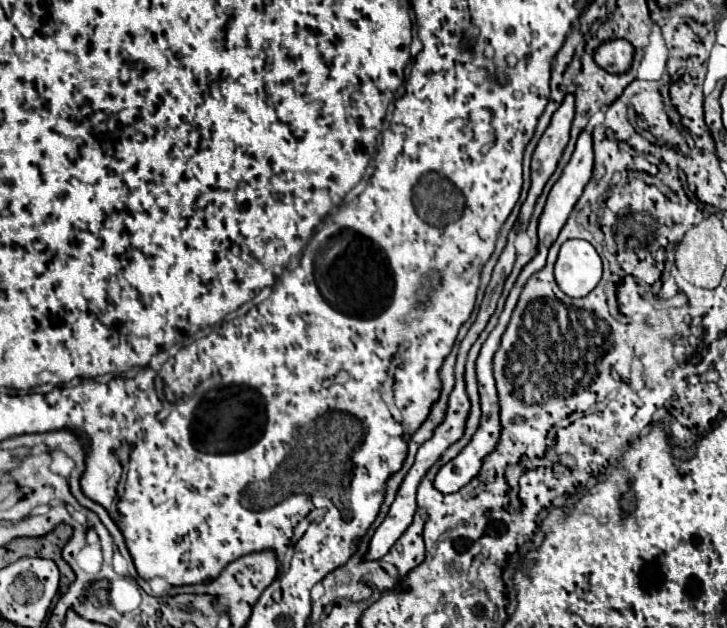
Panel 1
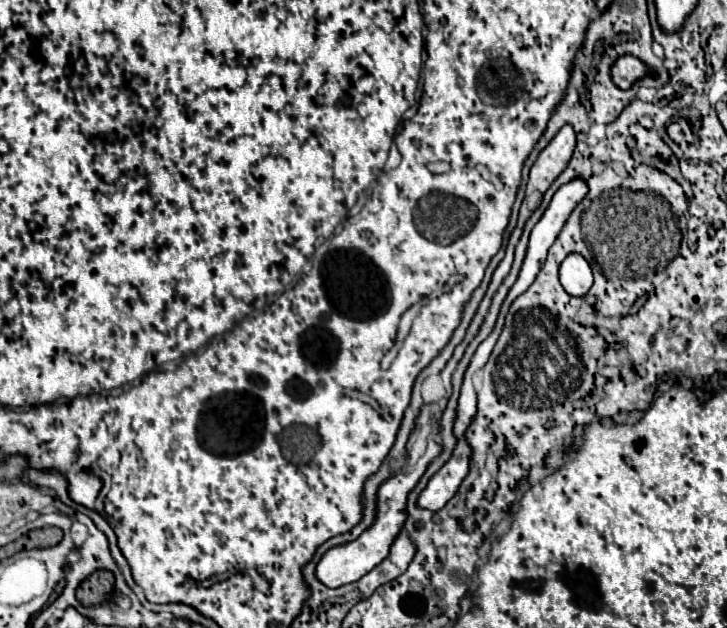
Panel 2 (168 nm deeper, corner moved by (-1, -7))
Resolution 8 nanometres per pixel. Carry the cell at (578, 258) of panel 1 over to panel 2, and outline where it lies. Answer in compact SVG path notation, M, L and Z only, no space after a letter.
M570 254L560 266L560 282L572 296L584 296L592 286L592 268L580 254Z

